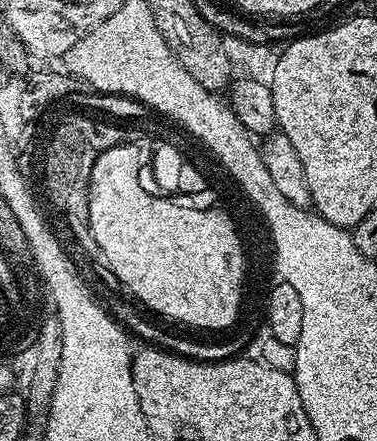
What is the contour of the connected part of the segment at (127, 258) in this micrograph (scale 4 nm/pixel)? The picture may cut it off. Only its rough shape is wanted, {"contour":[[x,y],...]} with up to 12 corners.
{"contour":[[142,152],[96,158],[89,232],[139,301],[226,324],[238,276],[204,212],[138,185]]}

